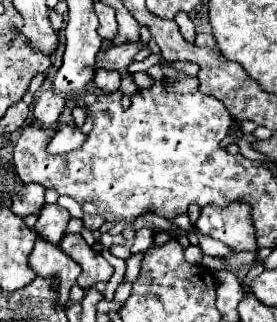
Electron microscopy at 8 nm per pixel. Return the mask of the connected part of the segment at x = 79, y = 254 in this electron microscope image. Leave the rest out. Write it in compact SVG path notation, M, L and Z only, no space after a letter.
M65 234L65 238L59 242L59 248L83 268L81 276L77 278L77 284L83 290L89 290L97 282L113 276L113 266L101 254L97 254L81 234Z

